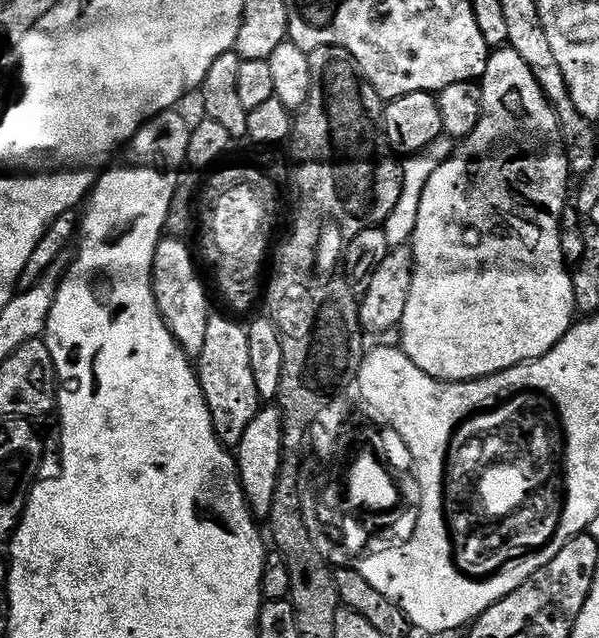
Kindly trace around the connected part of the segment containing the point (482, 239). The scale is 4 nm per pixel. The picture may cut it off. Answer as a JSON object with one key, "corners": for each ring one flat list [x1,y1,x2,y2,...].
{"corners":[[509,45,492,50,488,54,487,68,483,74,481,86,483,115,479,118,477,129,473,129,473,133,462,140,460,147,463,148,452,159,447,159,444,163,440,162,436,166,434,173,427,178,427,184,421,193,421,205,417,213,417,225,413,236,415,272,401,324,401,349,407,354,409,361,413,361,417,369,429,373,429,377,440,379,442,383,468,383,474,379,484,379,501,373,505,369,513,369,522,363,531,363,535,359,545,357,545,353,549,353,563,340,577,315,573,275,567,263,564,262,561,249,561,224,563,212,568,206,569,164,565,150,565,135,563,139,562,133,559,132,561,124,558,114,545,97,537,77,533,77,529,65,521,61,521,53,517,53]]}

